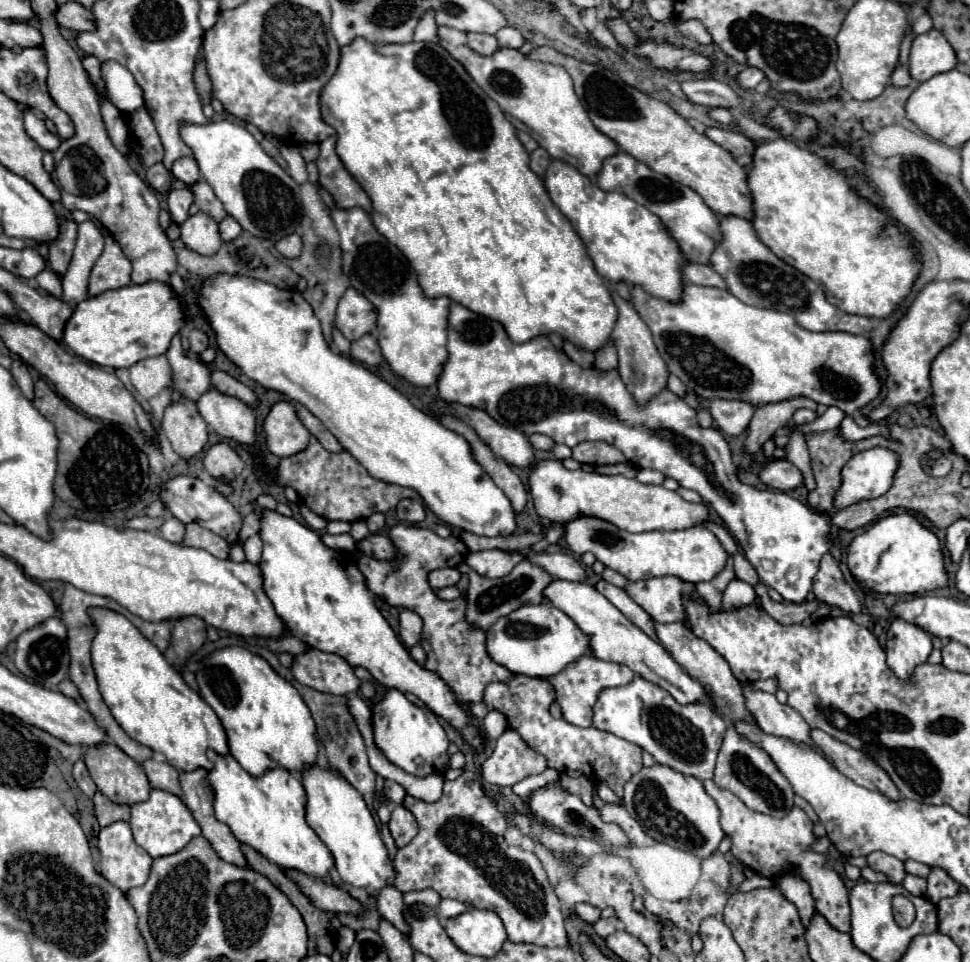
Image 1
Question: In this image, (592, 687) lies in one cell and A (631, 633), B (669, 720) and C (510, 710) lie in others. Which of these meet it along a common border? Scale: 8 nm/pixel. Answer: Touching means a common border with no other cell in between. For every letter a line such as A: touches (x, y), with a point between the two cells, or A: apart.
A: touches (613, 661)
B: touches (601, 690)
C: touches (575, 725)

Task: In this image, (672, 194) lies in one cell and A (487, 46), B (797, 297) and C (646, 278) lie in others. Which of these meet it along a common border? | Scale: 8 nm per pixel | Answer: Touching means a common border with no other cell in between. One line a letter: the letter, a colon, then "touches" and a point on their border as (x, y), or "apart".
A: apart
B: touches (717, 242)
C: touches (647, 209)

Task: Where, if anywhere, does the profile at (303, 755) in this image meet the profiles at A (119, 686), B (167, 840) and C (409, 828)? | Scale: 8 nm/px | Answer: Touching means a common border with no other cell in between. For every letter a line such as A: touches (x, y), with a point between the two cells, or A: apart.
A: touches (218, 718)
B: apart
C: apart

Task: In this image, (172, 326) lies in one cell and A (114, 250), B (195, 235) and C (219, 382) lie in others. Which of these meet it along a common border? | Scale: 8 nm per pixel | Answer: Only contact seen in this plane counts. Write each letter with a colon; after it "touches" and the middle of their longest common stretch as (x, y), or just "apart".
A: touches (109, 289)
B: apart
C: apart

